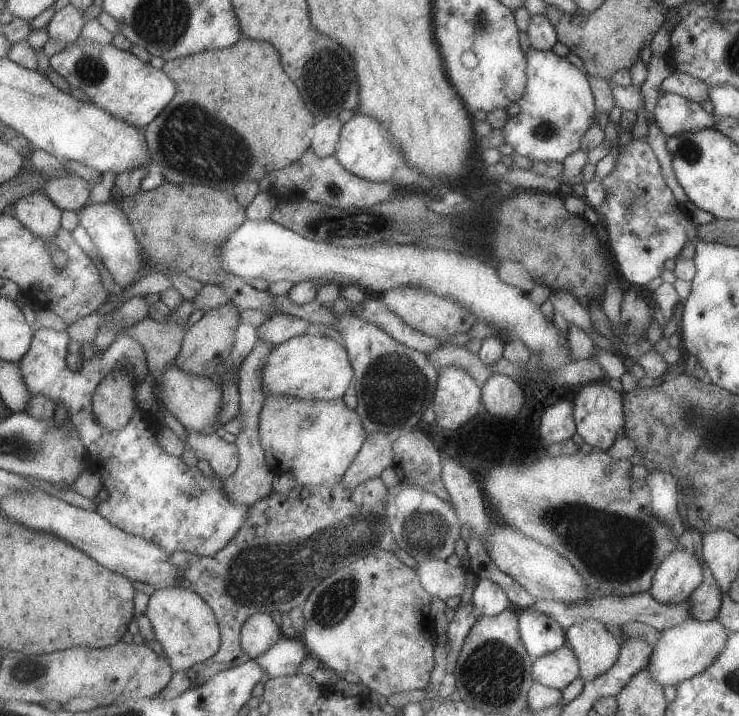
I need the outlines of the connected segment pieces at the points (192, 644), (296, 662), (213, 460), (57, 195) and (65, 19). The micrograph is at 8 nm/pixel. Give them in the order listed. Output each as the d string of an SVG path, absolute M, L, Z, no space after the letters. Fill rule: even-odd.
M180 586L164 590L150 590L146 614L150 615L159 642L173 661L176 672L190 670L220 652L223 645L223 628L214 607L195 590Z
M301 635L294 638L286 636L266 654L257 658L260 666L268 670L271 677L284 677L300 675L300 666L306 658L310 657L310 650Z
M187 430L188 443L199 459L206 460L222 479L229 479L238 472L241 465L241 452L237 443L224 440L219 434L200 434Z
M71 174L46 182L42 192L48 194L48 198L52 198L52 202L56 202L56 206L60 206L63 211L80 213L87 206L94 185L77 174Z
M70 2L55 14L46 29L49 38L69 45L82 37L86 24L88 24L88 18L85 10L76 8Z

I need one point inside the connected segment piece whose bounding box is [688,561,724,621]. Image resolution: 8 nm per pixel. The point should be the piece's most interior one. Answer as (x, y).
(705, 602)

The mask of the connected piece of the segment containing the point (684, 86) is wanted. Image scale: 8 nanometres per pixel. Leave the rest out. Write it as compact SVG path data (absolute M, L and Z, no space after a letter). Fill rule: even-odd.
M673 71L666 80L662 81L661 89L665 93L674 93L698 104L710 100L709 84L690 74L682 74L678 71Z

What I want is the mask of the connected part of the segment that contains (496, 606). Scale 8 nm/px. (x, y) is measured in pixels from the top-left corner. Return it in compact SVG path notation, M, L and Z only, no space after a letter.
M490 579L476 581L471 604L480 610L483 616L496 616L506 608L512 607L504 589Z

